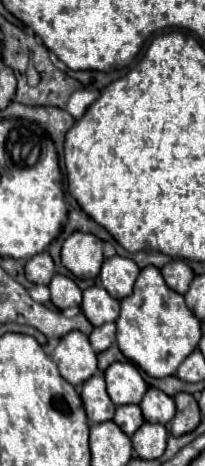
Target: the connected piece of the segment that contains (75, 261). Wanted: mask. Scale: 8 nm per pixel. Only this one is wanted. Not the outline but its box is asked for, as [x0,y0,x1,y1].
[61,232,103,278]

